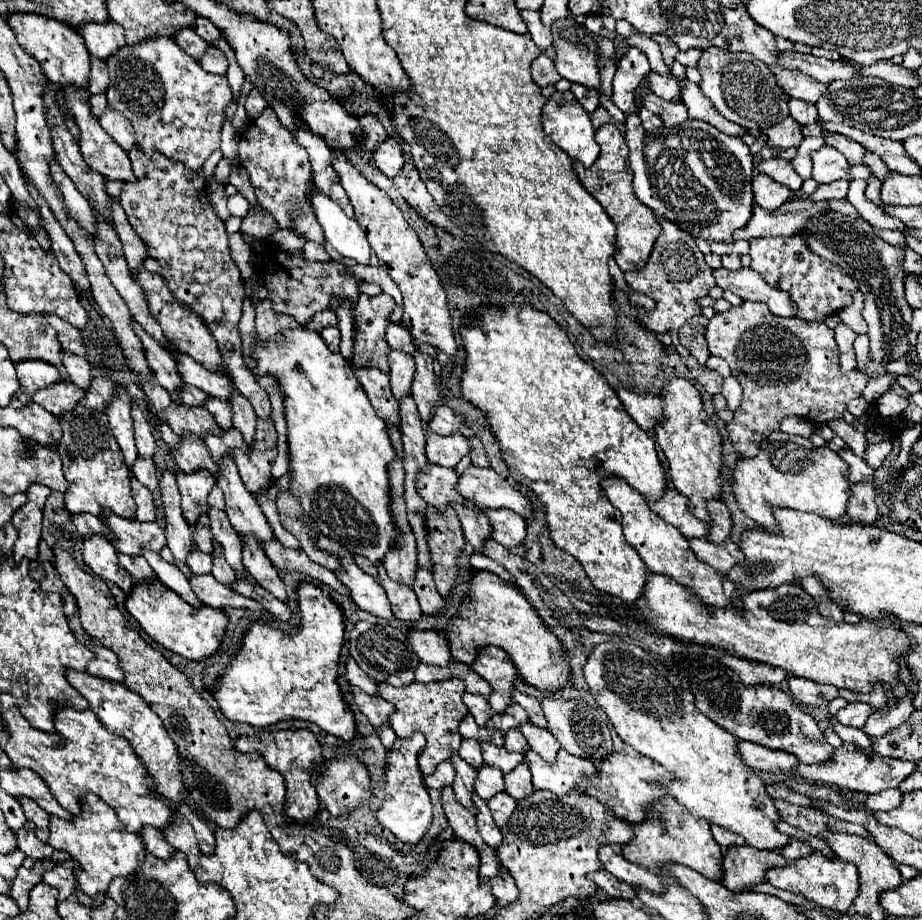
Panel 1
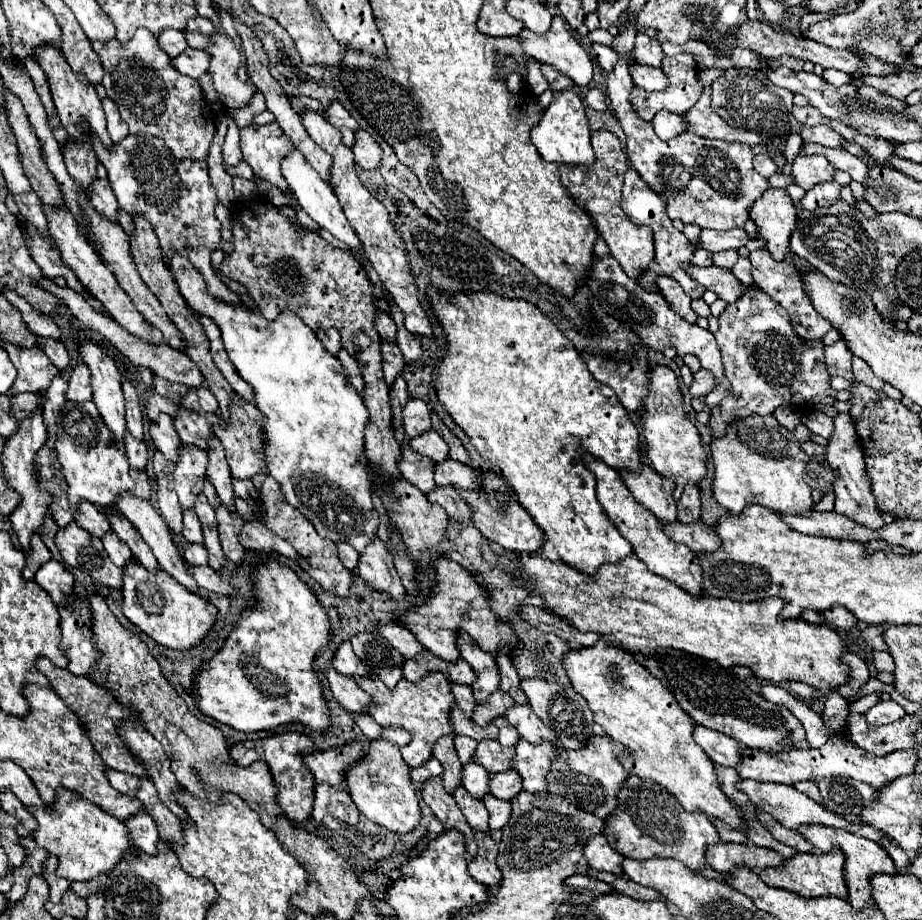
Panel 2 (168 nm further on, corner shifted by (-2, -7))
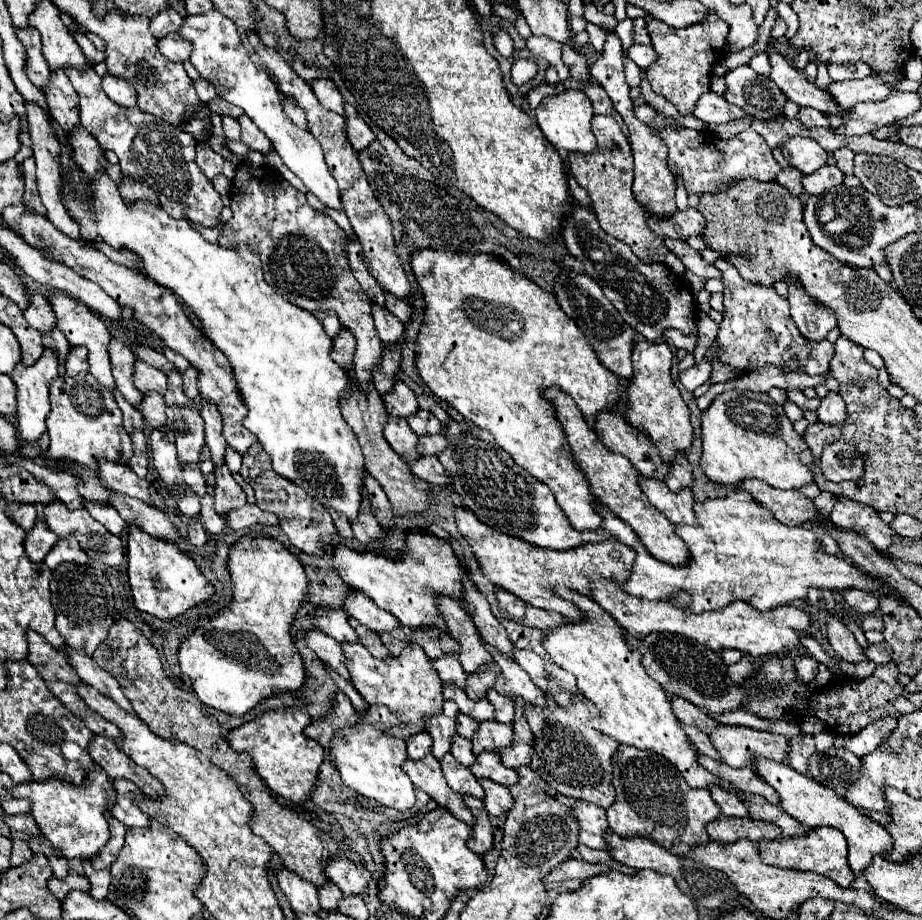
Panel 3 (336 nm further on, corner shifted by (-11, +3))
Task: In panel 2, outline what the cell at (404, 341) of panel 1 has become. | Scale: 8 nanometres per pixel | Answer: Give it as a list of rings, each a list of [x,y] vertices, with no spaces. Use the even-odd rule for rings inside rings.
[[[378,312],[376,328],[378,328],[378,334],[380,334],[380,338],[382,338],[384,342],[392,342],[392,344],[396,344],[396,330],[398,330],[398,328],[396,328],[394,320],[392,320],[388,314]]]

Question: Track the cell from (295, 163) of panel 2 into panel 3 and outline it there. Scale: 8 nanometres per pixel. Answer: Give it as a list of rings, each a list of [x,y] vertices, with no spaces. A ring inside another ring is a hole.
[[[211,10],[205,14],[197,14],[197,16],[185,16],[177,34],[191,42],[193,50],[191,50],[189,60],[191,60],[193,68],[199,72],[199,76],[205,78],[207,82],[211,82],[223,100],[243,108],[243,112],[273,142],[273,148],[281,156],[285,166],[305,182],[309,192],[313,192],[327,208],[343,210],[337,182],[331,176],[331,172],[327,170],[321,146],[317,144],[317,140],[313,140],[313,136],[307,130],[295,126],[287,118],[287,114],[283,112],[283,100],[277,90],[277,84],[267,74],[267,70],[263,70],[251,62],[251,58],[247,56],[247,50],[239,38],[237,26],[229,18],[225,18],[221,12]]]

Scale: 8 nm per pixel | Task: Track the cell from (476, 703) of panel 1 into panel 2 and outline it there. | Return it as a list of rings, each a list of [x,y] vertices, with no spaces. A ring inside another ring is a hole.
[[[452,684],[452,694],[458,702],[458,706],[464,710],[464,714],[468,714],[468,718],[474,714],[476,710],[476,700],[474,700],[474,694],[470,690],[470,686],[460,686],[460,684]]]

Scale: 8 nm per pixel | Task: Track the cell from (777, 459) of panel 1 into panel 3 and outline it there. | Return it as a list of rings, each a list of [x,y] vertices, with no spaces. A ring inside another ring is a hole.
[[[727,390],[713,398],[711,406],[701,414],[701,440],[703,440],[703,452],[701,452],[701,468],[709,476],[709,480],[717,484],[729,484],[735,486],[745,478],[759,478],[773,488],[789,490],[789,488],[801,488],[813,480],[813,474],[807,466],[801,464],[797,458],[799,452],[807,448],[805,440],[793,430],[791,420],[781,410],[783,406],[769,398],[769,394],[763,392],[751,392],[751,390]]]

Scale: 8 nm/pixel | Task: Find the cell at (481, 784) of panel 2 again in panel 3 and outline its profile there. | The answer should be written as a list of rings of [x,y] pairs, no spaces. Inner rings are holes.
[[[453,736],[453,748],[451,748],[451,754],[463,764],[463,766],[473,766],[475,762],[475,754],[471,750],[471,742],[465,740],[463,736]]]

